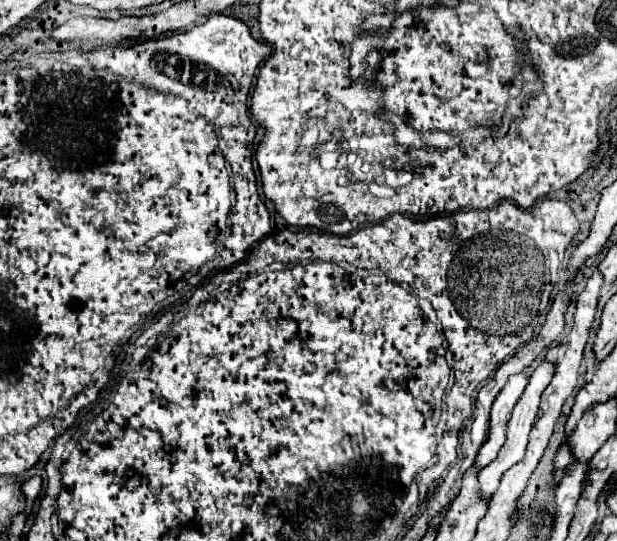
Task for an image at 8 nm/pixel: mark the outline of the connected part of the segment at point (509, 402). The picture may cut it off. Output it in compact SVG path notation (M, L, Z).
M521 371L517 375L511 375L509 381L505 383L505 387L499 391L497 399L493 401L489 439L479 449L479 455L475 459L475 463L479 467L489 465L497 457L497 451L501 449L501 445L505 443L505 433L507 433L509 419L511 419L511 411L517 405L517 401L521 399L521 395L527 387L527 379L529 379L529 375L525 371Z

